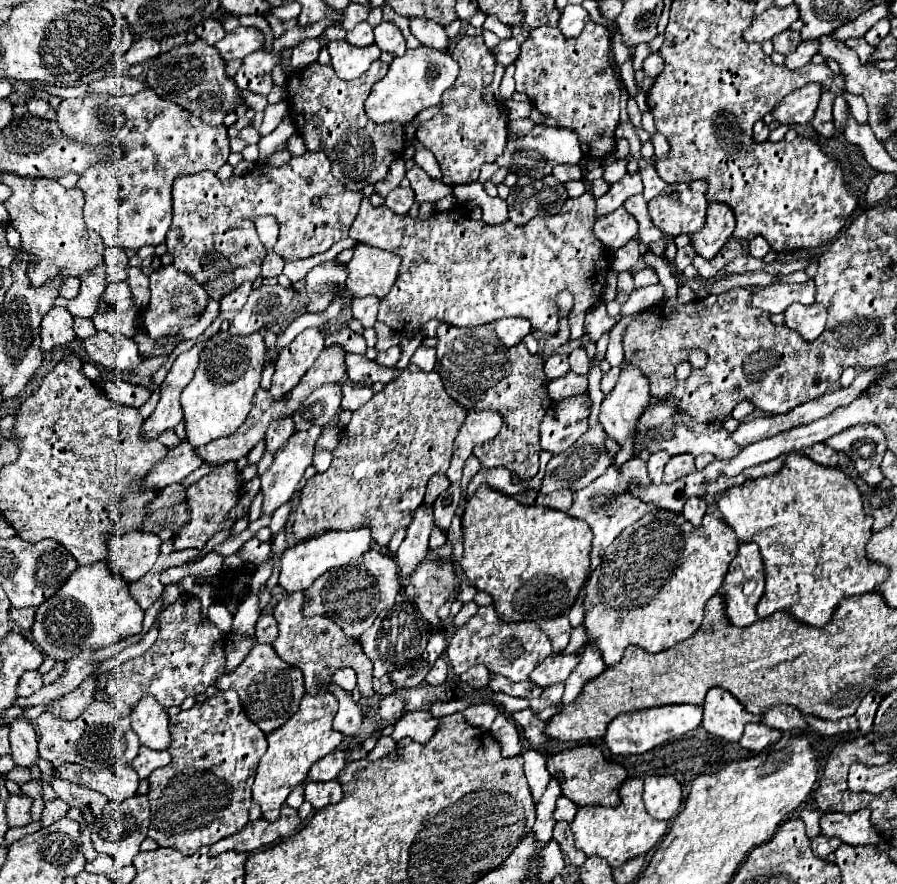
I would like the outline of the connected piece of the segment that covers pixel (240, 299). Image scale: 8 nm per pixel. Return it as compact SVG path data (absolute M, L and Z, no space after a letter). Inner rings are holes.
M252 282L240 284L236 290L232 290L230 294L226 294L226 296L220 300L220 310L222 310L222 312L240 310L240 308L246 304L246 298L248 298L250 290L252 290Z

